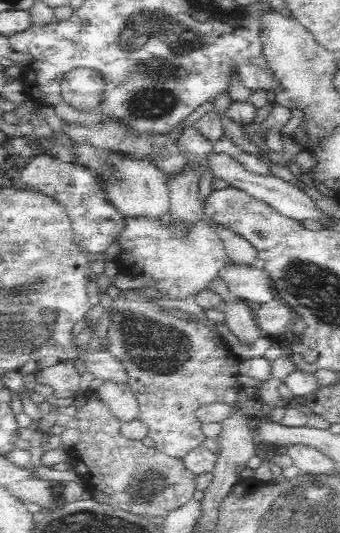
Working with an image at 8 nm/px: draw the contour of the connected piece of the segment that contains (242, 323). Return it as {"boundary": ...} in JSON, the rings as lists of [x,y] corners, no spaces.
{"boundary":[[[230,301],[222,311],[224,324],[242,346],[254,344],[262,335],[254,321],[255,316],[251,305],[240,301]]]}

